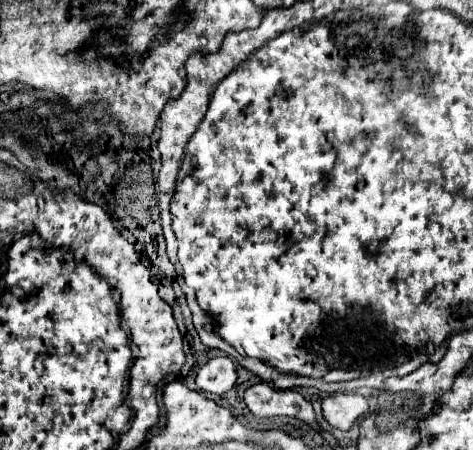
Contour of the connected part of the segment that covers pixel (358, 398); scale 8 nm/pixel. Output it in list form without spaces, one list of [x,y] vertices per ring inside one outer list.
[[[331,394],[323,402],[325,420],[339,430],[349,430],[361,416],[369,412],[367,398],[361,394]]]

